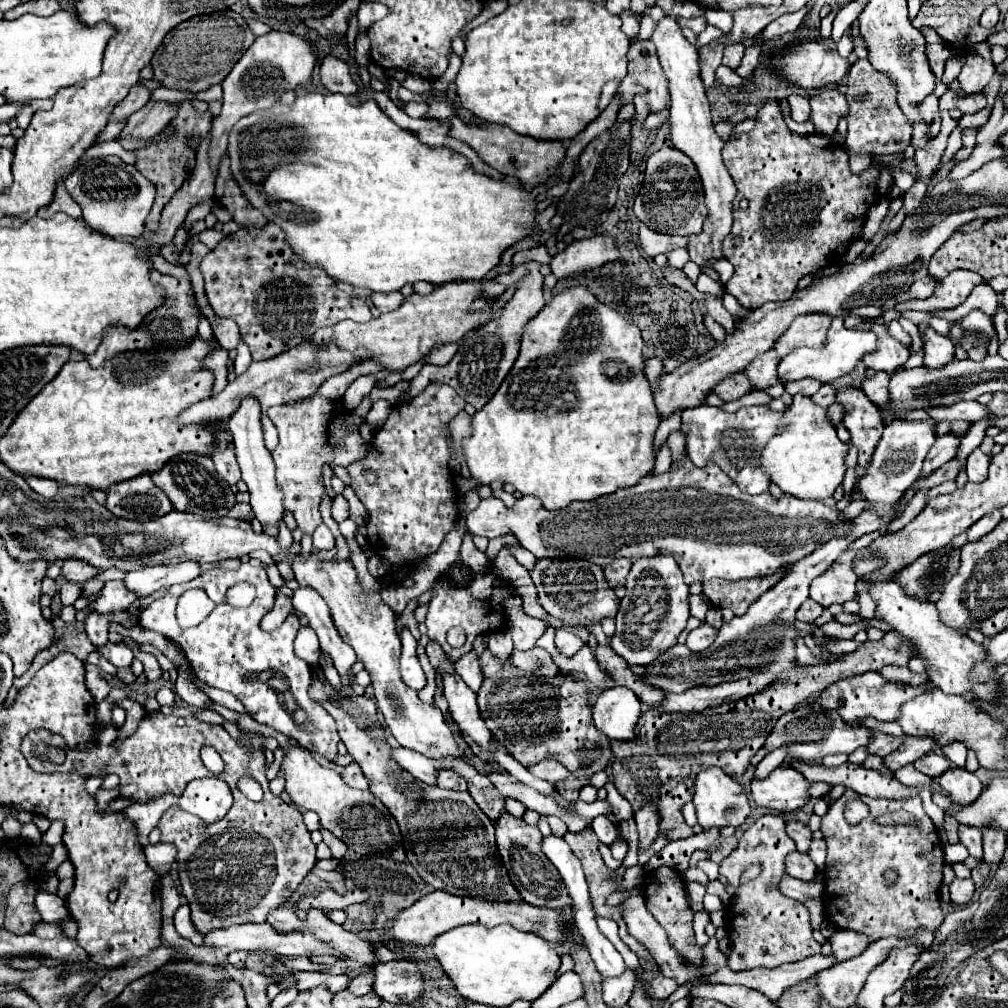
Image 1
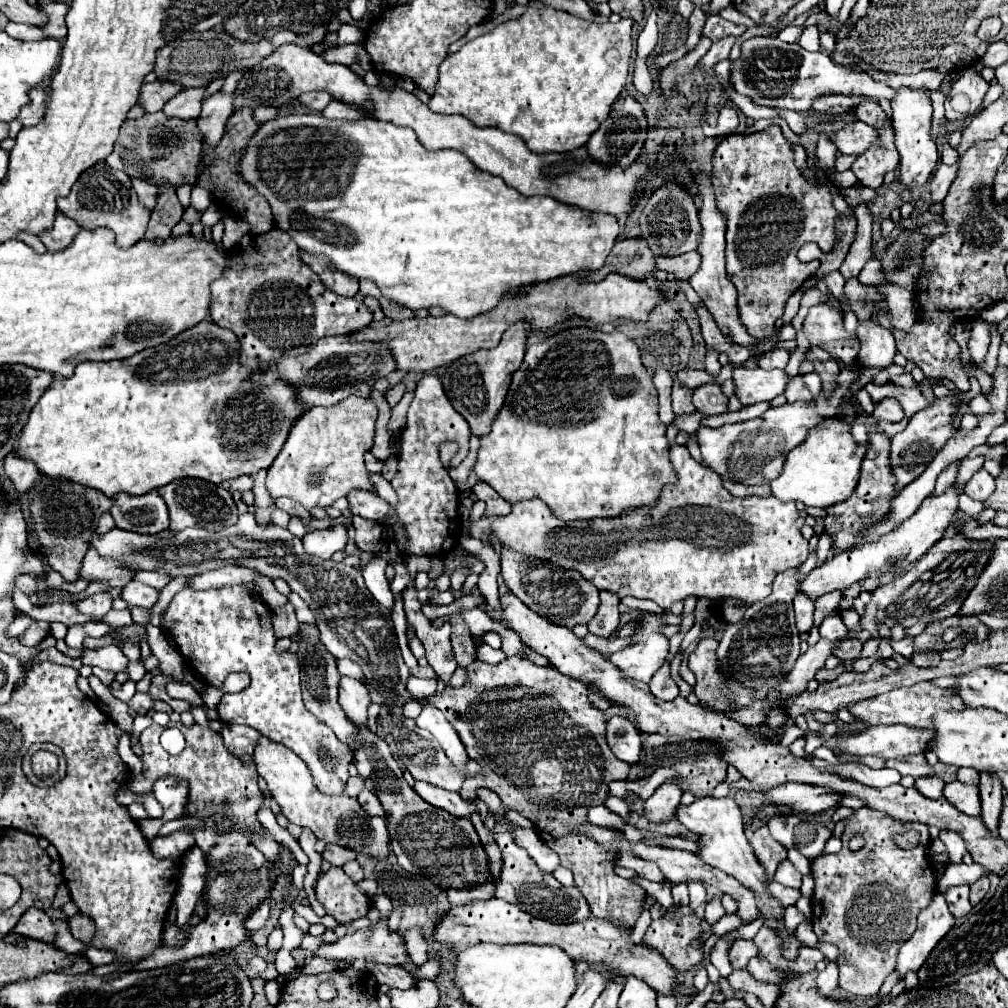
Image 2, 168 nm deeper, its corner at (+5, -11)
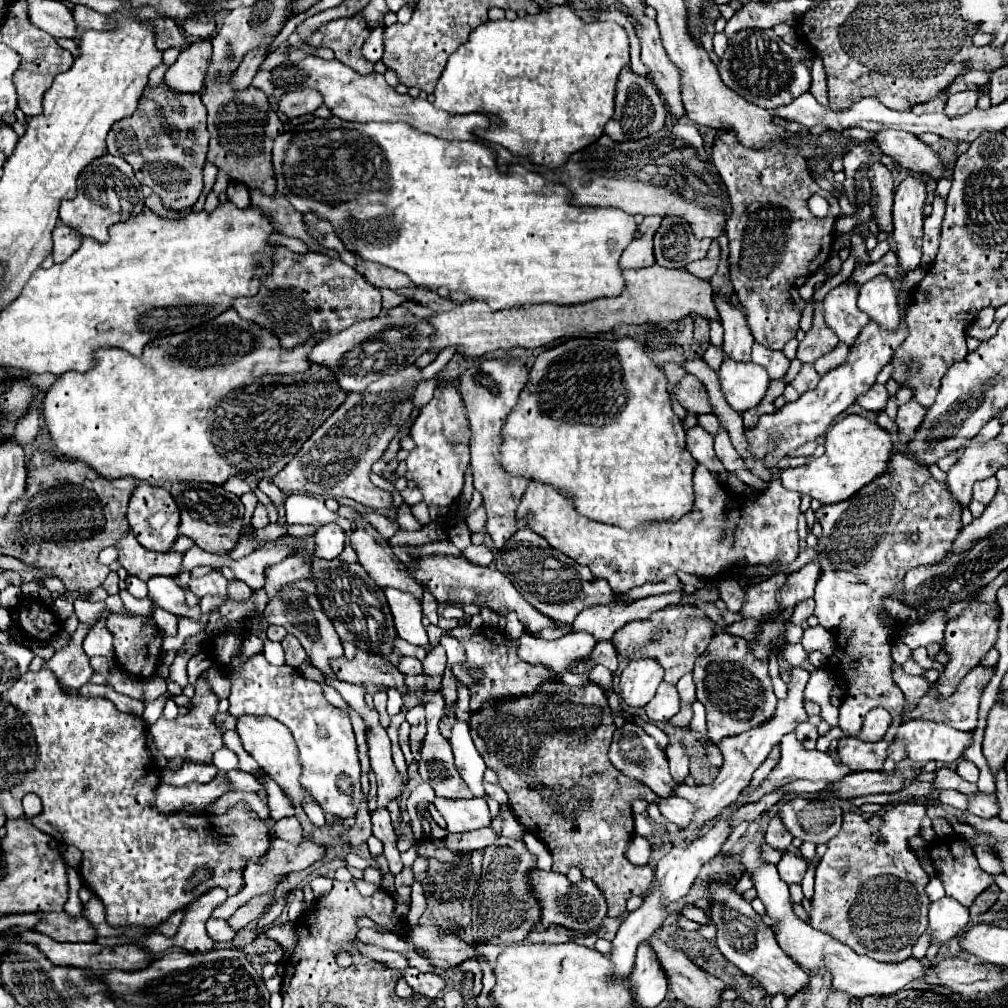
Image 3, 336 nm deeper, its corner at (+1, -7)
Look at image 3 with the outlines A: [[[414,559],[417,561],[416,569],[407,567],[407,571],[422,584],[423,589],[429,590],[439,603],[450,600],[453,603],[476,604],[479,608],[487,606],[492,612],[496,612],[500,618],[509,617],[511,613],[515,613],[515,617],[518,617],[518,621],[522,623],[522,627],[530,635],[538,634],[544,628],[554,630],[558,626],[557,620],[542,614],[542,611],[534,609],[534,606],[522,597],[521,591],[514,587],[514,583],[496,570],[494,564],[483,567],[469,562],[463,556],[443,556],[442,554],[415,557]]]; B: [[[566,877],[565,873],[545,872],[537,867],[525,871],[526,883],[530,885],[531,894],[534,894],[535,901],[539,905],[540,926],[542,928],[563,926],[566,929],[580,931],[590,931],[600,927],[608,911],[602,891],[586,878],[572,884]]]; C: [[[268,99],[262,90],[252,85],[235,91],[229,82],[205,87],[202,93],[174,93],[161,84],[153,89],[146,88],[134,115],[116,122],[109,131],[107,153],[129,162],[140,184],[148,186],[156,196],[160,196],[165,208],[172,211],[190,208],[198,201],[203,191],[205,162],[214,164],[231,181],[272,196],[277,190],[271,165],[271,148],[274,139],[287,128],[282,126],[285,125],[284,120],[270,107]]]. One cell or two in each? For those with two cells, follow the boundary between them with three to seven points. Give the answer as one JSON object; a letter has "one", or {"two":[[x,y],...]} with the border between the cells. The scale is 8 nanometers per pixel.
{"A":"one","B":"one","C":{"two":[[201,93],[200,98],[206,111],[206,128],[209,136],[206,153],[207,161]]}}

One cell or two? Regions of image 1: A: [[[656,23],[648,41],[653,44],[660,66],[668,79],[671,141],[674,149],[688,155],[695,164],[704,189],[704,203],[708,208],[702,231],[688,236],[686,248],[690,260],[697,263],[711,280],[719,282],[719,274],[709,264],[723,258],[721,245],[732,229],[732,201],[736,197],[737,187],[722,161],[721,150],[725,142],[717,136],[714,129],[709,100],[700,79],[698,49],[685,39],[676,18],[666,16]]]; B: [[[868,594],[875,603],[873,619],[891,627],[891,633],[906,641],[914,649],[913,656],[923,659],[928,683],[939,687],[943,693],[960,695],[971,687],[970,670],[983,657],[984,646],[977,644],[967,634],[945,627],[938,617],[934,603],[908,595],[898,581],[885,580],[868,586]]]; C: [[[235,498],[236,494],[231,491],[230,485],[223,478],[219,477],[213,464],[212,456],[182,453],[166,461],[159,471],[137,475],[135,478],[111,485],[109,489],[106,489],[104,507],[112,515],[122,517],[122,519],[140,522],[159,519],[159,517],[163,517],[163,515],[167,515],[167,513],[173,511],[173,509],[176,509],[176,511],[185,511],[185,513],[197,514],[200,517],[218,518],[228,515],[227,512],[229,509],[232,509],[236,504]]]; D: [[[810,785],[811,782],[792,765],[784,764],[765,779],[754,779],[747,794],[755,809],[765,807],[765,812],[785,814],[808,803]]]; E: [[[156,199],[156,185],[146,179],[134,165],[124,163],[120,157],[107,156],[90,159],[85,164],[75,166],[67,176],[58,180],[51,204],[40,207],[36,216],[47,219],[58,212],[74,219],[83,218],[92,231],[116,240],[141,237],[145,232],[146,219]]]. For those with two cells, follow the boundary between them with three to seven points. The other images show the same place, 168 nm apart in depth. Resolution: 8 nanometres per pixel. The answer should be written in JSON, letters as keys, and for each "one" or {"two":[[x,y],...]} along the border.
{"A":"one","B":"one","C":{"two":[[150,474],[151,480],[164,493],[174,508]]},"D":"one","E":{"two":[[62,180],[62,184],[68,194],[78,205],[82,217]]}}

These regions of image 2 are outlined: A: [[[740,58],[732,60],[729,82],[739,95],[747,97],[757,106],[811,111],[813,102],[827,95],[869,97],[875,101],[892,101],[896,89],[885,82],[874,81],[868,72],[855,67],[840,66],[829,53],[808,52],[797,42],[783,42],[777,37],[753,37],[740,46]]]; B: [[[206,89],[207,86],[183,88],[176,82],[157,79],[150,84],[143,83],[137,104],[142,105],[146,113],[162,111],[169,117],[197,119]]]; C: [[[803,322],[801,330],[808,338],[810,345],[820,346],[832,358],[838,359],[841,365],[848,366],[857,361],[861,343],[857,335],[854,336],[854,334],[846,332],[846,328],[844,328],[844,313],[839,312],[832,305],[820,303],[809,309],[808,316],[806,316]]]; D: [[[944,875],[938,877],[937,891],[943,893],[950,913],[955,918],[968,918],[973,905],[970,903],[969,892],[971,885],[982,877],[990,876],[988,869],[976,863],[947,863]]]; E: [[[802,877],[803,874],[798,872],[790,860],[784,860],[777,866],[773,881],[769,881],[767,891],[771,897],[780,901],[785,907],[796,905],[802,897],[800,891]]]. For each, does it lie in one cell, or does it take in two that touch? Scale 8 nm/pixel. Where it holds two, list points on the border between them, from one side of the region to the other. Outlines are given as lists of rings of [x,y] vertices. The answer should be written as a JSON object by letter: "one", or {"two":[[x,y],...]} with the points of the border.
{"A":"one","B":{"two":[[184,88],[174,95],[162,107],[162,110]]},"C":"one","D":{"two":[[970,885],[952,885],[943,893]]},"E":{"two":[[772,881],[786,885],[799,889]]}}

